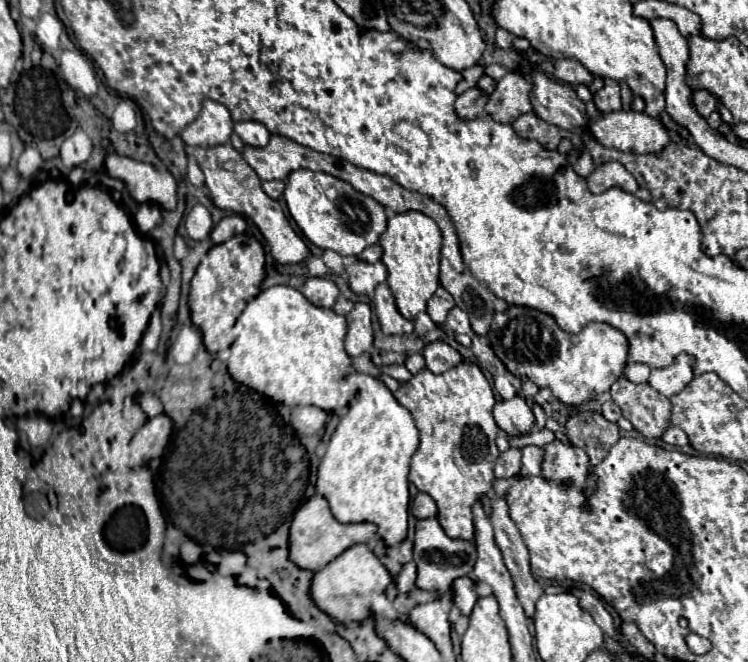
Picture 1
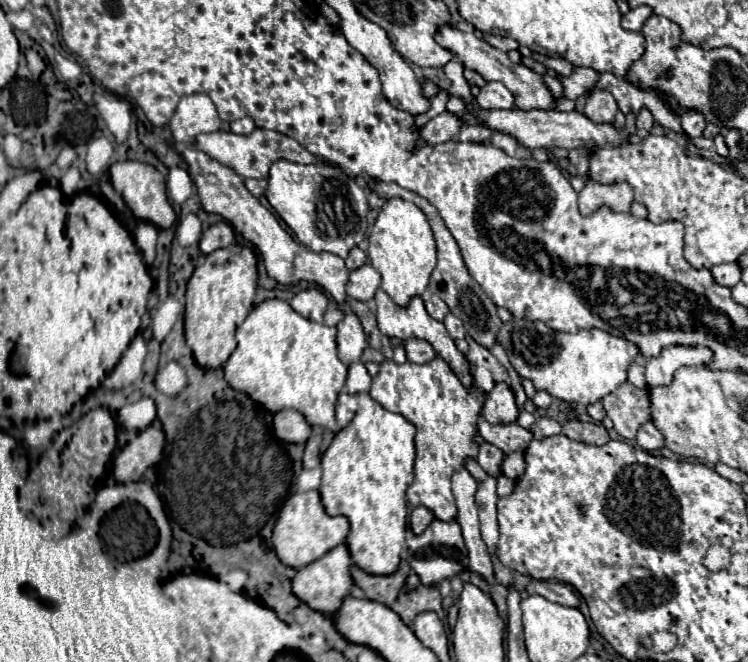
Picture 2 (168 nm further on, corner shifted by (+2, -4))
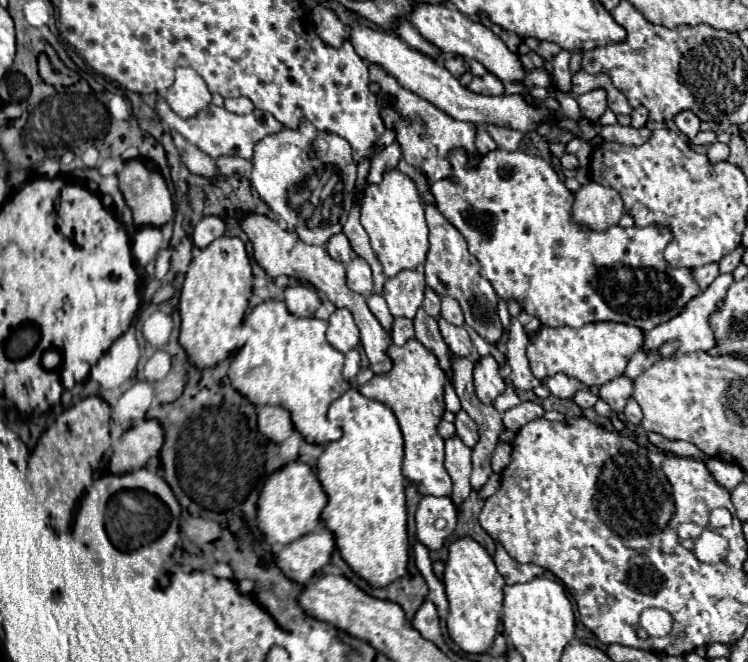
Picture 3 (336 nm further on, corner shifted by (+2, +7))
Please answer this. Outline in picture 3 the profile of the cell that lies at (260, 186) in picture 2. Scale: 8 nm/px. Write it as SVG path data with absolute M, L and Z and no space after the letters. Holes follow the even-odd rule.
M218 156L216 158L216 170L228 178L234 174L248 174L252 170L252 162L238 158L238 156Z

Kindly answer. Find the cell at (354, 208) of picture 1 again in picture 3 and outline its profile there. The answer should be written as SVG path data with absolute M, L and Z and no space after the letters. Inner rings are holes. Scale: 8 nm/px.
M302 120L296 130L282 128L280 132L256 142L252 154L250 186L260 196L260 200L264 200L270 206L270 210L278 216L280 224L286 230L294 230L306 244L324 246L332 234L342 232L348 212L352 210L354 184L356 184L356 162L352 160L350 144L332 132L316 130L308 120Z

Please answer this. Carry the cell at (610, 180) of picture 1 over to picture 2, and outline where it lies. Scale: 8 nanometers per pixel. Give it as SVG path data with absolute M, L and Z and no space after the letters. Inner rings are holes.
M592 179L586 181L586 187L578 193L578 205L582 215L596 211L600 205L612 207L612 211L630 211L634 201L634 191L628 183L596 183Z

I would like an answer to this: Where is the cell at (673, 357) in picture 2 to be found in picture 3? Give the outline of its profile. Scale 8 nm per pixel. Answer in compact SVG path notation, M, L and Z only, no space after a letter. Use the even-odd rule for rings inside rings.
M720 274L700 296L694 296L686 306L684 312L680 312L680 316L674 316L672 320L658 324L656 328L646 332L646 340L644 340L644 350L658 350L664 342L668 340L680 340L680 348L674 356L682 356L688 352L698 352L698 350L710 350L716 344L716 338L712 334L712 328L708 324L708 316L712 314L712 310L718 306L718 302L726 296L728 286L732 284L732 274Z

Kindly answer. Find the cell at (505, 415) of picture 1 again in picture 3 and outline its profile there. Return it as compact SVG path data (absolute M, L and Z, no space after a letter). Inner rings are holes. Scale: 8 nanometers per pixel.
M482 356L474 366L474 388L476 396L484 404L492 404L496 396L500 396L506 388L504 378L498 372L498 364L492 356Z

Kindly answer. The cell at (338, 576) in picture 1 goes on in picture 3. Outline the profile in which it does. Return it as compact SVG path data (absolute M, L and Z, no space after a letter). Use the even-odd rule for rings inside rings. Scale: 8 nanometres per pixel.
M318 528L316 532L308 532L308 536L300 536L292 544L286 544L276 554L276 566L298 584L306 584L316 574L322 572L322 566L330 560L334 550L334 536L328 528Z

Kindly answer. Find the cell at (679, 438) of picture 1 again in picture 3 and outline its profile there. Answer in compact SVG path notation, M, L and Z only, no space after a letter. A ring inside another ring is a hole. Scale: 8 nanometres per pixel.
M628 398L628 404L626 404L626 408L624 408L624 418L626 418L628 424L632 424L632 426L640 426L642 410L640 410L640 406L636 404L634 398Z

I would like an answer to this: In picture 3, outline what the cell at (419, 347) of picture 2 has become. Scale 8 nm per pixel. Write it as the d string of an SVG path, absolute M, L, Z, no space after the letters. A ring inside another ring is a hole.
M394 318L392 322L392 342L396 346L402 346L406 340L414 338L414 326L412 326L412 320L410 318Z

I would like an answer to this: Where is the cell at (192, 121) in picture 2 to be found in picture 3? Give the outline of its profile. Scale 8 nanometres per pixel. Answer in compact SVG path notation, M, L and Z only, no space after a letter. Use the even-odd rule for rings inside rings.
M176 68L174 84L166 90L166 102L170 108L182 116L190 118L202 108L206 108L212 100L206 82L192 68Z

